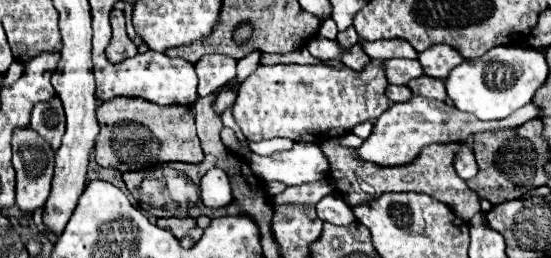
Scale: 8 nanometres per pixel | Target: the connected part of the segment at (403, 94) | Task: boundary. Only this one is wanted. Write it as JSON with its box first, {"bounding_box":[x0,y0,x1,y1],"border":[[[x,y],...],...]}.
{"bounding_box":[386,86,412,102],"border":[[[388,86],[386,96],[390,102],[404,102],[404,100],[410,100],[412,92],[406,86]]]}

